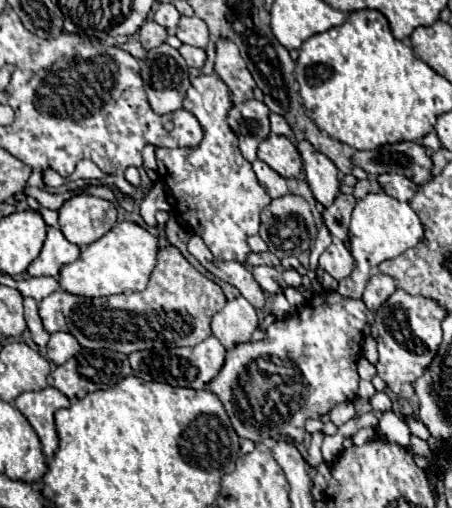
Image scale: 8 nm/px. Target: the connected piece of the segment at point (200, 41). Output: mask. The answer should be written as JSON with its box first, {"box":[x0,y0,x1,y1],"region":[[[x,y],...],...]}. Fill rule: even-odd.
{"box":[176,16,208,48],"region":[[[182,16],[180,22],[178,22],[178,28],[176,28],[176,36],[184,44],[206,48],[206,44],[208,44],[208,26],[196,16],[192,16],[192,18]]]}

